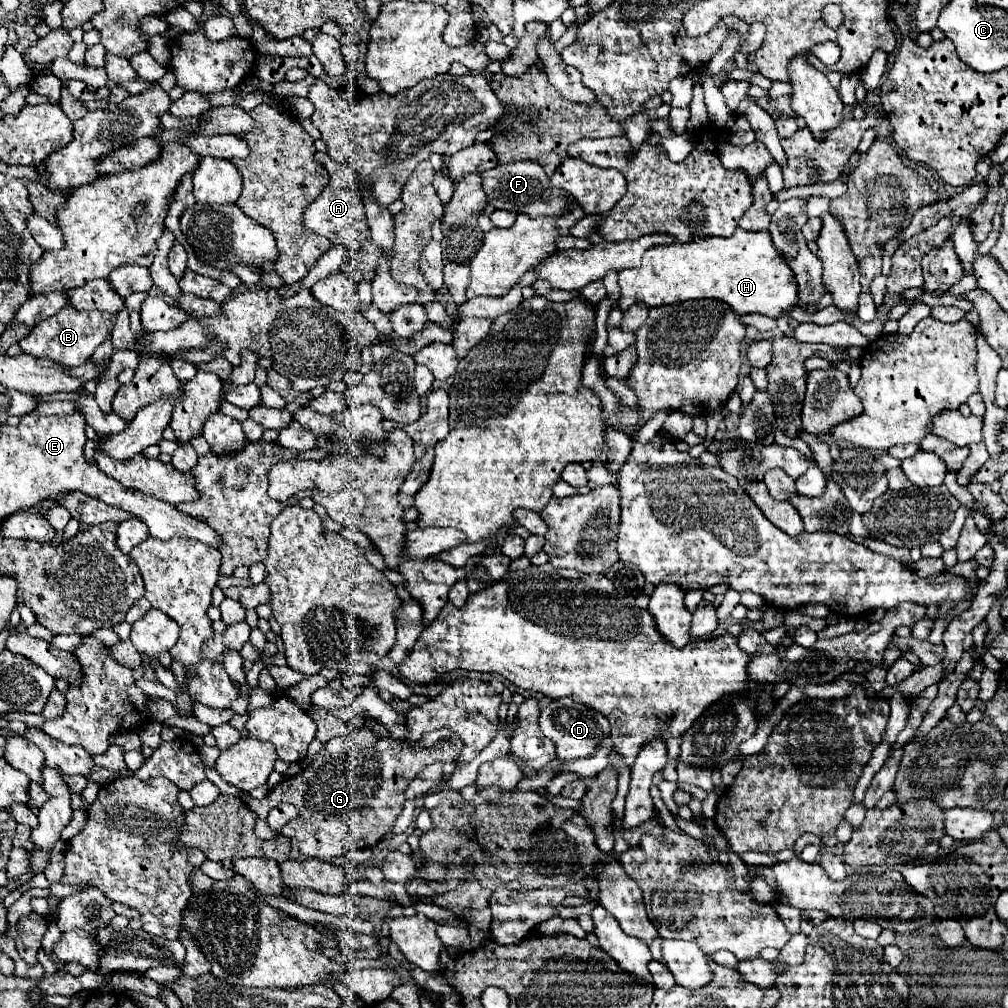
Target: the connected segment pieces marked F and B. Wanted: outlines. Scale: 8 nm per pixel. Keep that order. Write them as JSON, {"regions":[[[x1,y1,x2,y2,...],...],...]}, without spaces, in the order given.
{"regions":[[[515,161,507,165,497,165,485,173,483,177,483,189,489,197,489,203,497,209,513,211,513,213,527,213,529,217,541,217,541,215,563,215,571,211,571,195,567,195,563,189,551,187,551,179,545,175,543,167,533,161]],[[63,307,53,317,35,325,19,341,19,347,23,349,23,353,43,357,43,359,53,359,65,367,75,367,75,365,85,363,93,355,93,351,111,335,113,325,115,325,115,315,111,315,111,313,77,311,73,307]]]}

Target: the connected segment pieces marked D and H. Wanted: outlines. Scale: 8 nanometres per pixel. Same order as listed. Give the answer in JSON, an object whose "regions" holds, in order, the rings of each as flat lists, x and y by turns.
{"regions":[[[571,699,549,701,549,705,539,713,539,725,541,731,555,743,555,755,559,761,575,761,591,755,609,735,607,719,601,713,595,713,595,709,587,709,587,705,579,705]],[[741,227,727,239,723,237,709,237,695,243,673,243,673,245,659,245,647,249,643,255,641,267,623,269,619,273,621,285,621,299,617,307,627,311,635,303,645,303,647,307,667,305,675,301,689,301,689,299,717,299,727,303,737,315,747,313,761,313,771,319,781,317,781,313,789,313,799,305,799,289,793,275,793,269,783,259,783,255,775,249,769,231,745,231]]]}

